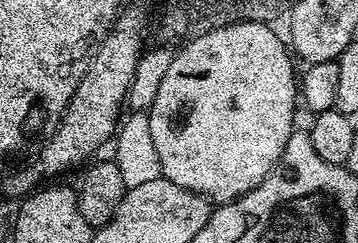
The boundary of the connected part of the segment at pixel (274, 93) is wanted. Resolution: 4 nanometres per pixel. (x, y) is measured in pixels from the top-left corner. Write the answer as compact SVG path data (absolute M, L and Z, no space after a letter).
M239 21L233 25L221 26L220 29L212 30L209 34L188 39L182 45L184 48L175 52L173 62L169 62L169 70L165 73L165 78L161 78L161 87L157 89L157 98L153 98L147 112L153 146L157 149L157 158L161 158L162 179L173 182L190 192L195 192L199 196L206 196L208 200L220 205L228 204L229 201L235 200L239 196L245 195L249 190L256 188L275 168L275 163L278 162L285 150L285 142L289 142L291 133L296 127L297 72L295 74L296 61L285 43L284 37L282 40L274 30L275 28L270 23Z

